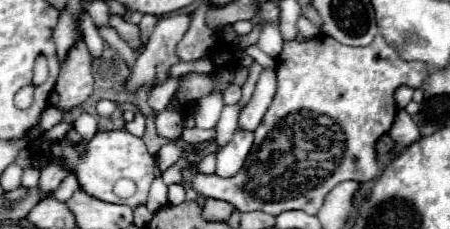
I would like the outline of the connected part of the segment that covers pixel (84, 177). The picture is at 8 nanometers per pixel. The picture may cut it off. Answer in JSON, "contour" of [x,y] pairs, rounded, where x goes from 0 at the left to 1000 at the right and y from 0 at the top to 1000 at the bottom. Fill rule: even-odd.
{"contour":[[[244,568],[244,576],[213,576],[200,611],[173,620],[173,629],[138,629],[138,611],[111,611],[102,594],[89,594],[76,611],[76,638],[84,646],[84,672],[111,664],[116,707],[133,707],[138,734],[160,751],[191,847],[227,882],[280,891],[289,908],[324,891],[329,830],[338,786],[347,777],[347,751],[342,751],[342,681],[324,655],[324,629],[316,620],[316,603],[284,585],[276,568]],[[271,777],[302,795],[302,830],[284,865],[267,865],[253,838],[258,795]]]}

